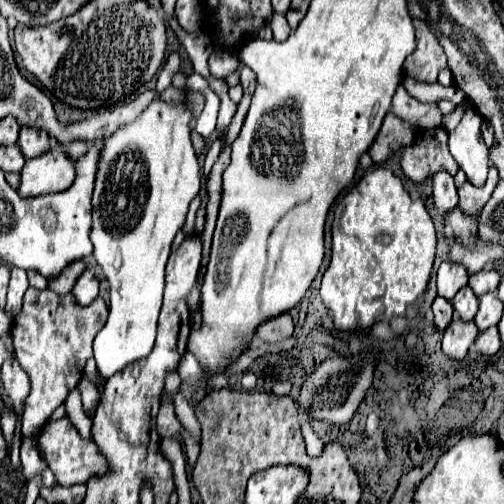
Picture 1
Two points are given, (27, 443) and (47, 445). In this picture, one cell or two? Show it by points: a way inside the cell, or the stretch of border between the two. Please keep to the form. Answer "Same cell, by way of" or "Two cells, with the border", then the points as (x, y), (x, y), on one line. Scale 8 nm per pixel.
Two cells, with the border (35, 439), (36, 449), (38, 449), (40, 457), (42, 457), (42, 459), (50, 466), (50, 469), (54, 472), (56, 483)

